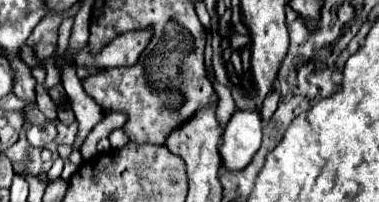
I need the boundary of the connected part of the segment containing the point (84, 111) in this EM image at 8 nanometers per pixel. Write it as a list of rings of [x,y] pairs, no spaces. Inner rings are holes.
[[[64,67],[62,83],[64,83],[66,95],[68,95],[68,105],[70,105],[70,109],[74,111],[76,121],[78,121],[78,125],[80,125],[80,133],[78,133],[78,139],[76,139],[76,143],[74,143],[74,147],[80,147],[80,145],[84,143],[86,135],[92,131],[92,127],[102,121],[104,111],[102,111],[102,107],[84,91],[80,79],[76,77],[74,67]]]

